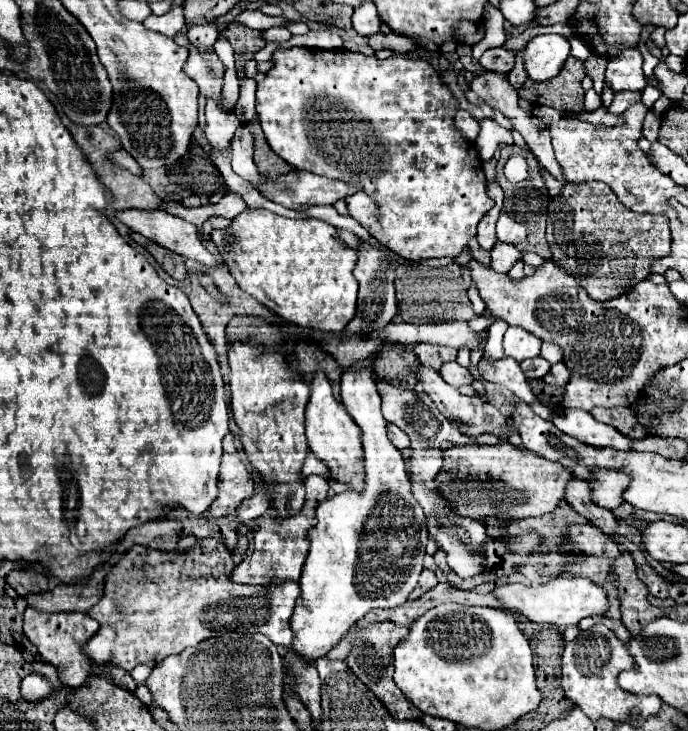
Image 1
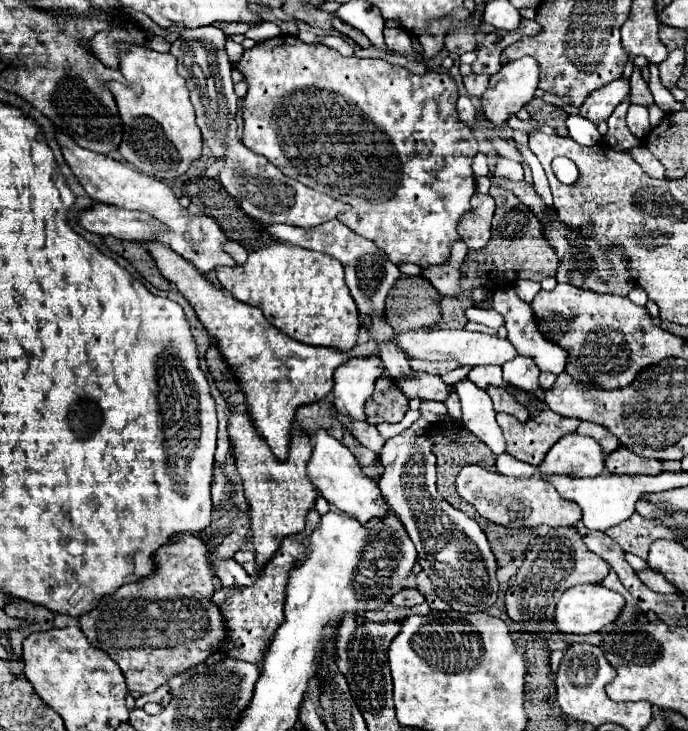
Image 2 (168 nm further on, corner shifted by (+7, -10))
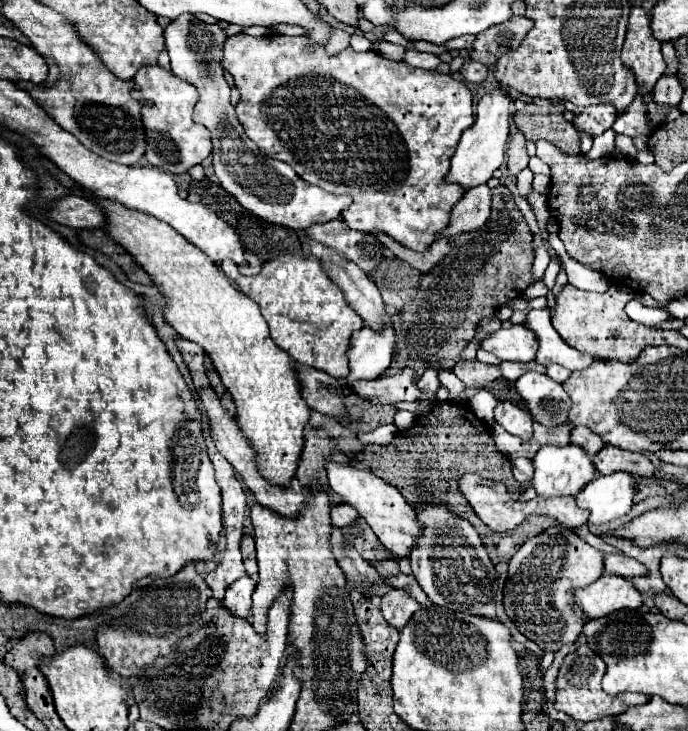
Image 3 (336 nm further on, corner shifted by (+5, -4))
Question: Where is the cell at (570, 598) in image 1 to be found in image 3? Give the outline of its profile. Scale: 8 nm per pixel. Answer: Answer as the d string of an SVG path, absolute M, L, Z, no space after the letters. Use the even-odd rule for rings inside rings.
M603 574L597 582L577 588L575 590L575 602L581 608L583 616L589 618L601 618L603 614L625 610L625 608L639 608L641 606L641 594L629 584L625 578L615 574Z

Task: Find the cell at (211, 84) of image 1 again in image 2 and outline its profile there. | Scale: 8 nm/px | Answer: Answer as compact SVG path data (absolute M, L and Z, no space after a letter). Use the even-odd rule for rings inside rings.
M199 26L195 30L183 30L177 40L171 44L169 50L177 58L177 72L187 80L187 88L191 92L191 102L197 110L197 126L203 132L203 140L209 146L215 160L223 160L223 168L219 170L219 182L221 186L239 202L239 206L245 210L247 216L261 220L263 224L289 224L289 226L301 226L301 228L313 228L327 220L333 220L337 214L345 212L349 206L327 196L321 192L315 192L301 182L287 178L277 166L269 164L267 158L251 152L243 146L243 142L237 138L237 96L233 92L233 80L231 80L231 62L225 52L225 34L223 30L215 26Z

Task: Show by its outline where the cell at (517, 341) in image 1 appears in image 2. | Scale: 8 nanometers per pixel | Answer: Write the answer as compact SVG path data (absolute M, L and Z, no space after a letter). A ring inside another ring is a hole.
M517 356L515 360L503 364L503 378L511 386L517 386L529 394L535 394L539 400L545 400L545 392L539 386L539 368L531 358Z

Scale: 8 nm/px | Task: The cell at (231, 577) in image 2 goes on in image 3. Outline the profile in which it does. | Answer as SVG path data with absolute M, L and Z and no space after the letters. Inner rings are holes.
M243 576L239 580L235 580L233 584L229 584L223 604L237 616L247 618L249 610L251 610L251 594L255 590L255 578L251 576Z

